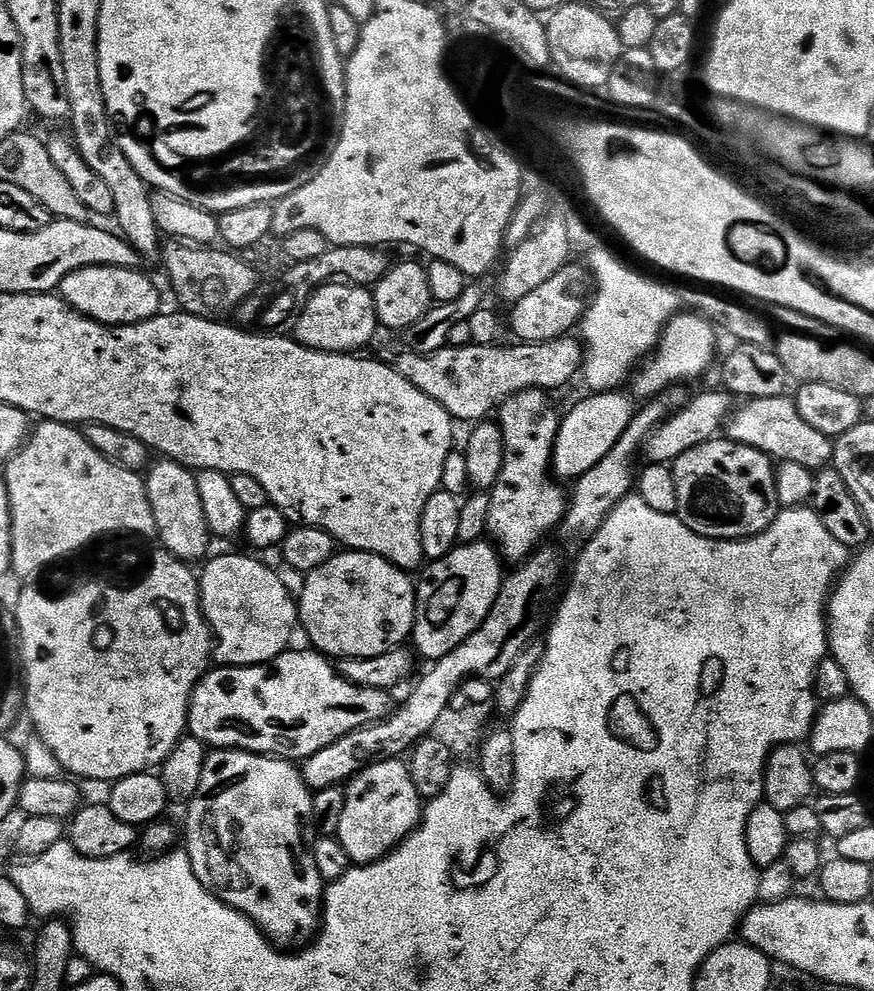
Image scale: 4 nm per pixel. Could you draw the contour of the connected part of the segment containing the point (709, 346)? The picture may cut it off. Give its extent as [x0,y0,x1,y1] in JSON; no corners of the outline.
[631,310,718,398]

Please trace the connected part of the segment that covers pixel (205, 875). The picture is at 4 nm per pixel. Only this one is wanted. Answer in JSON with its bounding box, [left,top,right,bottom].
[182,748,322,950]

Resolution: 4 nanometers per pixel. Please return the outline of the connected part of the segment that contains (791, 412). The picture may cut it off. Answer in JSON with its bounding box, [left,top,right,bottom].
[722,395,833,470]

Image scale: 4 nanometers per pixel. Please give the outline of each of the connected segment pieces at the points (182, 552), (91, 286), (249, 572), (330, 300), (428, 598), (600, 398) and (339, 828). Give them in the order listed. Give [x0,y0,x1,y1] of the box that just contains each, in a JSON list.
[[144,458,210,561],[58,266,161,326],[198,556,298,668],[291,282,378,354],[410,538,502,662],[550,390,634,482],[334,759,422,865]]

